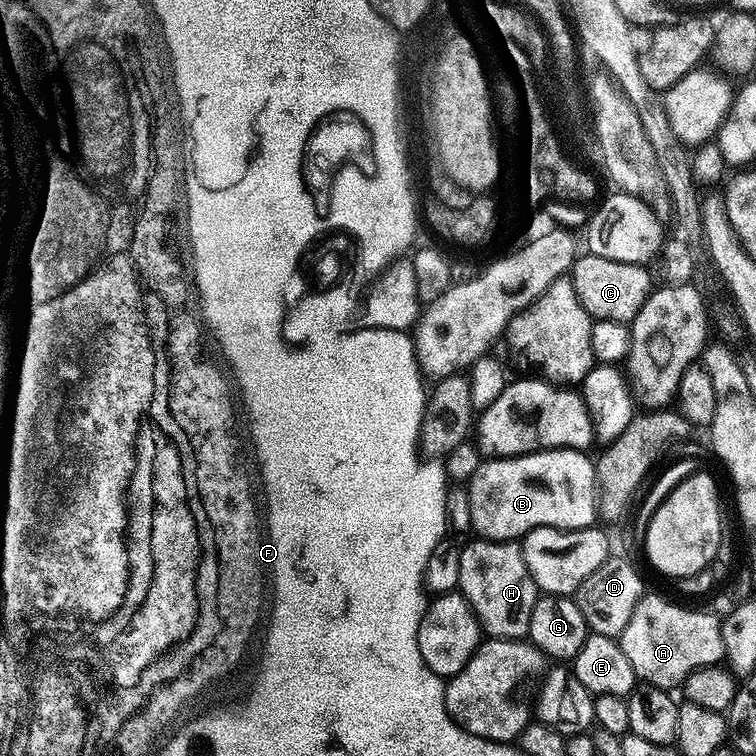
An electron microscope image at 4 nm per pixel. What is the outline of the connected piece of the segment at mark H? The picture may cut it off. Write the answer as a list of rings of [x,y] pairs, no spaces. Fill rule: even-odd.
[[[473,538],[474,540],[470,541],[468,545],[461,547],[460,551],[460,562],[461,562],[461,570],[460,570],[460,581],[458,585],[458,591],[461,596],[464,597],[465,600],[468,601],[468,605],[472,607],[472,613],[476,616],[476,621],[480,624],[481,629],[489,637],[499,638],[501,640],[523,640],[527,637],[528,631],[530,630],[530,614],[534,611],[534,602],[538,598],[538,589],[536,583],[534,582],[534,578],[530,574],[530,570],[526,566],[526,562],[524,561],[524,554],[521,548],[521,545],[516,542],[509,541],[494,541],[494,540],[485,540],[481,538]]]

